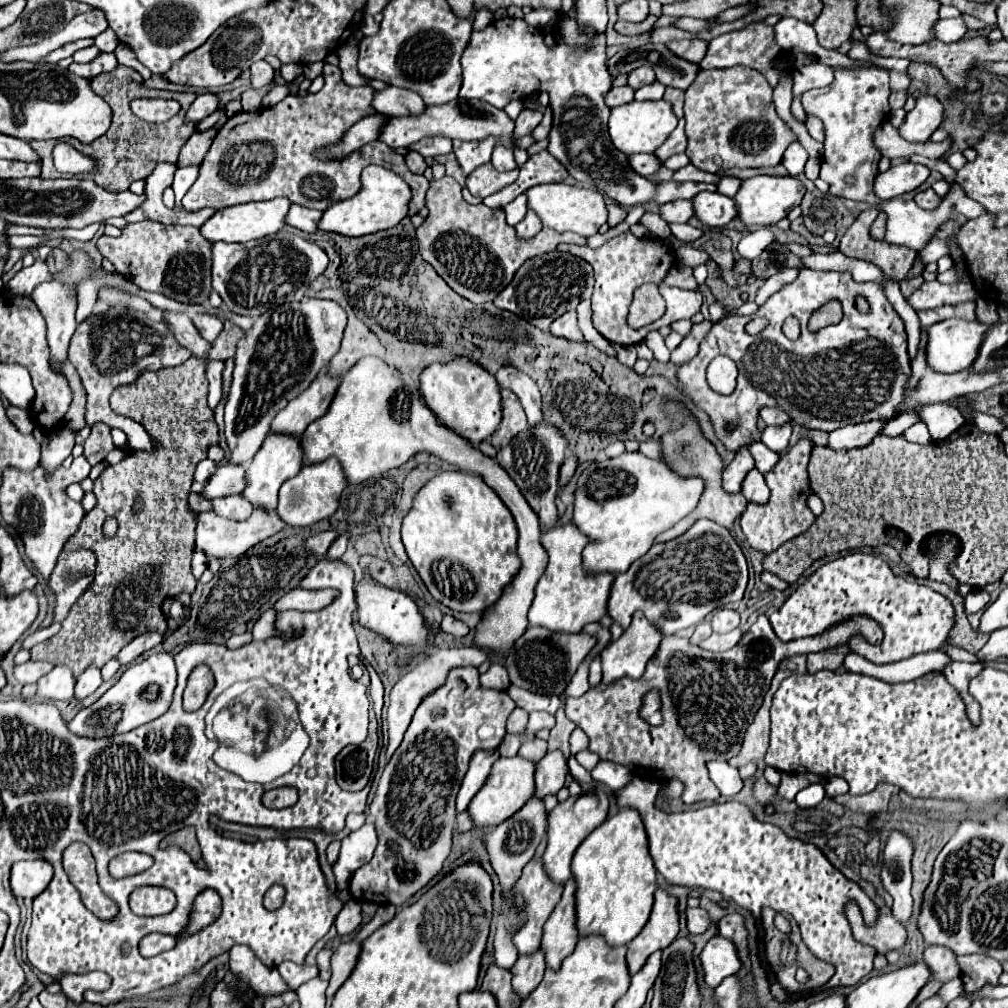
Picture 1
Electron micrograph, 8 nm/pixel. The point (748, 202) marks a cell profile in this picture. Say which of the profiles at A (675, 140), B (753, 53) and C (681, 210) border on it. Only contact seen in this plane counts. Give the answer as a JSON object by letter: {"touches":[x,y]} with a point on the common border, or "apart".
{"A":"apart","B":"apart","C":"apart"}

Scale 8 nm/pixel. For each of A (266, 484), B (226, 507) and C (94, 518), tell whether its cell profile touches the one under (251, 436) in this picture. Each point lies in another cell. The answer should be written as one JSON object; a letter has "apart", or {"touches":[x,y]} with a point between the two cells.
{"A":{"touches":[258,449]},"B":"apart","C":{"touches":[237,344]}}

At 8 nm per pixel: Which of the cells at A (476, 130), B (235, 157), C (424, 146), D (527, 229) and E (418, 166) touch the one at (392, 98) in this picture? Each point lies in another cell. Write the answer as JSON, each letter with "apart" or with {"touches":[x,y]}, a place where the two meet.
{"A":{"touches":[409,114]},"B":{"touches":[369,102]},"C":"apart","D":"apart","E":"apart"}

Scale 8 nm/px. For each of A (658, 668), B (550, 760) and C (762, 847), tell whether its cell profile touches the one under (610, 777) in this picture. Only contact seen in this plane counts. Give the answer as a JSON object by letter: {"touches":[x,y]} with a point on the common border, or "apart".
{"A":{"touches":[618,764]},"B":"apart","C":{"touches":[624,785]}}

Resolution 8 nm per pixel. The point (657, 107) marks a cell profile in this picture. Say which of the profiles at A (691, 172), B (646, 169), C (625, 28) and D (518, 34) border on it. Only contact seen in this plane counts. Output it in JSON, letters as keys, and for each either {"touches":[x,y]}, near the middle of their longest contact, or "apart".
{"A":"apart","B":{"touches":[639,153]},"C":"apart","D":{"touches":[610,137]}}

